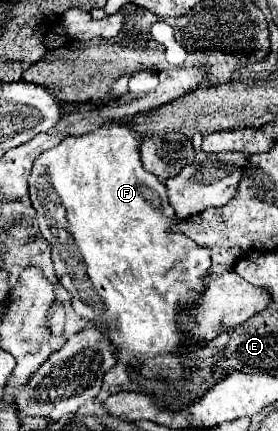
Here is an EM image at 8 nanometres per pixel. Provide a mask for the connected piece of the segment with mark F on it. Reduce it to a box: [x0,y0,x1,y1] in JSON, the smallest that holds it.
[29,123,211,387]

